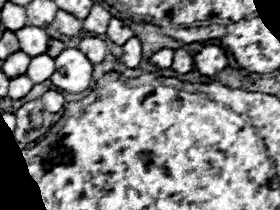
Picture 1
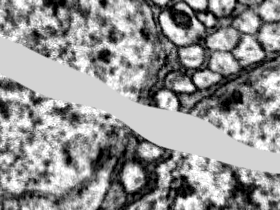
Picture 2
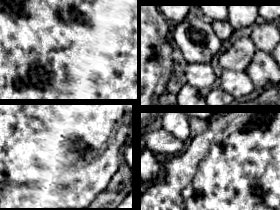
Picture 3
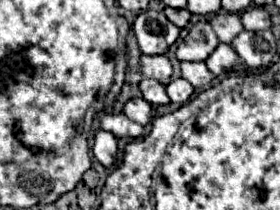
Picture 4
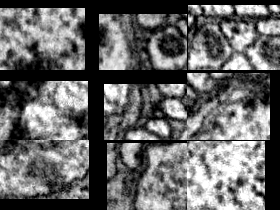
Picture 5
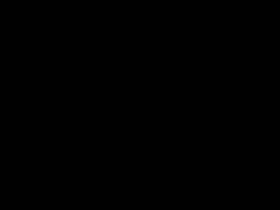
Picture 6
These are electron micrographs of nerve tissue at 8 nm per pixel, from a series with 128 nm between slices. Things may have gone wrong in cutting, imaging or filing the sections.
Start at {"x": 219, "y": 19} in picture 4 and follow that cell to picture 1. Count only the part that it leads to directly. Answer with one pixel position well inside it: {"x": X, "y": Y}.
{"x": 41, "y": 11}

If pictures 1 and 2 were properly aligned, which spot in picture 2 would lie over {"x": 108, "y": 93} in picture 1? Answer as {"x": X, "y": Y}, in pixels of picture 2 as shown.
{"x": 156, "y": 52}

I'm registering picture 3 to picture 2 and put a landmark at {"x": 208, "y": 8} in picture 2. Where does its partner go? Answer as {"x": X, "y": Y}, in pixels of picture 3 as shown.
{"x": 233, "y": 26}

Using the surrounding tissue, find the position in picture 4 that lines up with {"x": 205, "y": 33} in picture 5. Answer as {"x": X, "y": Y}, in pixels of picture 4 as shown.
{"x": 187, "y": 22}

